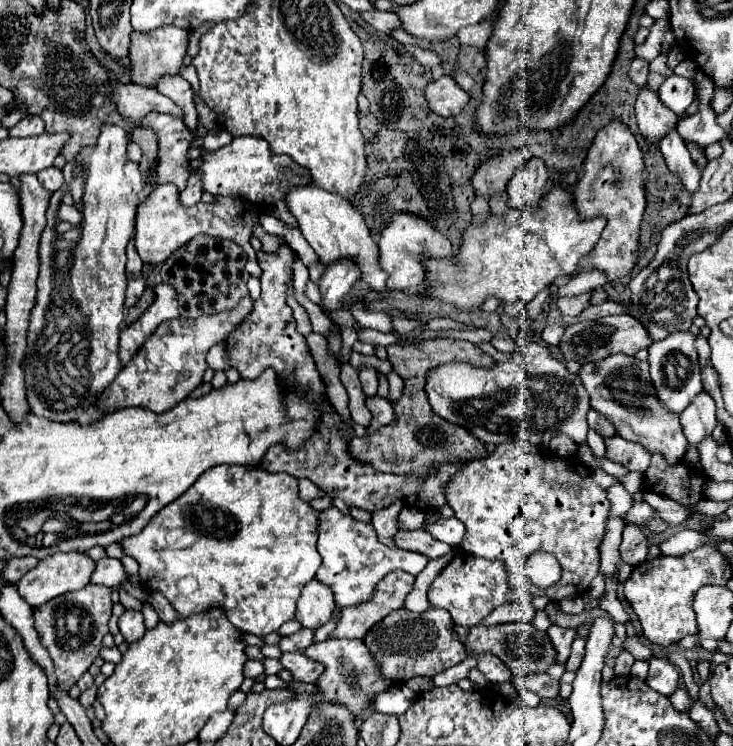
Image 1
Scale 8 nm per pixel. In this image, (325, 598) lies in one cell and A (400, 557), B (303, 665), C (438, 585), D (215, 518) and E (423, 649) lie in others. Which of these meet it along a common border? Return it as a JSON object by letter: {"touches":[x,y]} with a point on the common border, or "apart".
{"A":{"touches":[329,589]},"B":"apart","C":"apart","D":{"touches":[299,597]},"E":"apart"}

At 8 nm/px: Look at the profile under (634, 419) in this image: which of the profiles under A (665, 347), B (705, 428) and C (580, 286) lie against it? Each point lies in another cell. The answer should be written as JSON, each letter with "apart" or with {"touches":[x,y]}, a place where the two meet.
{"A":{"touches":[656,393]},"B":{"touches":[681,430]},"C":"apart"}

